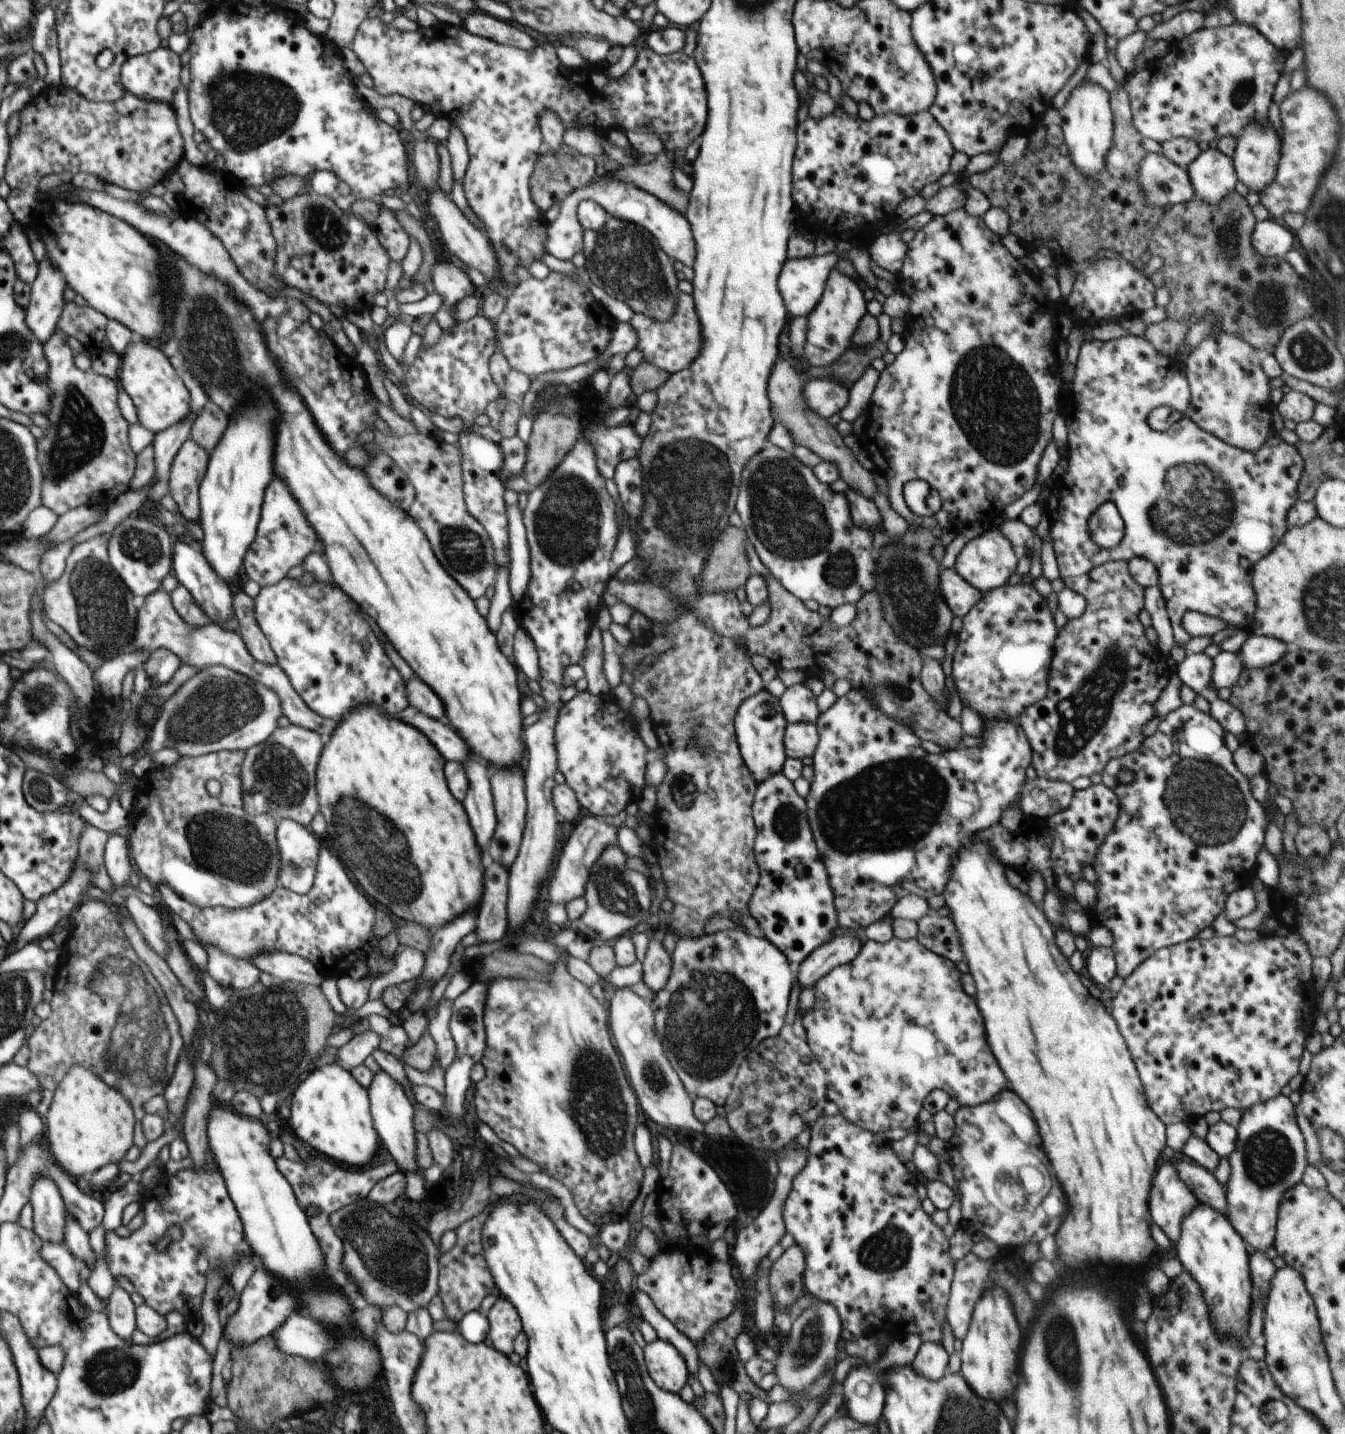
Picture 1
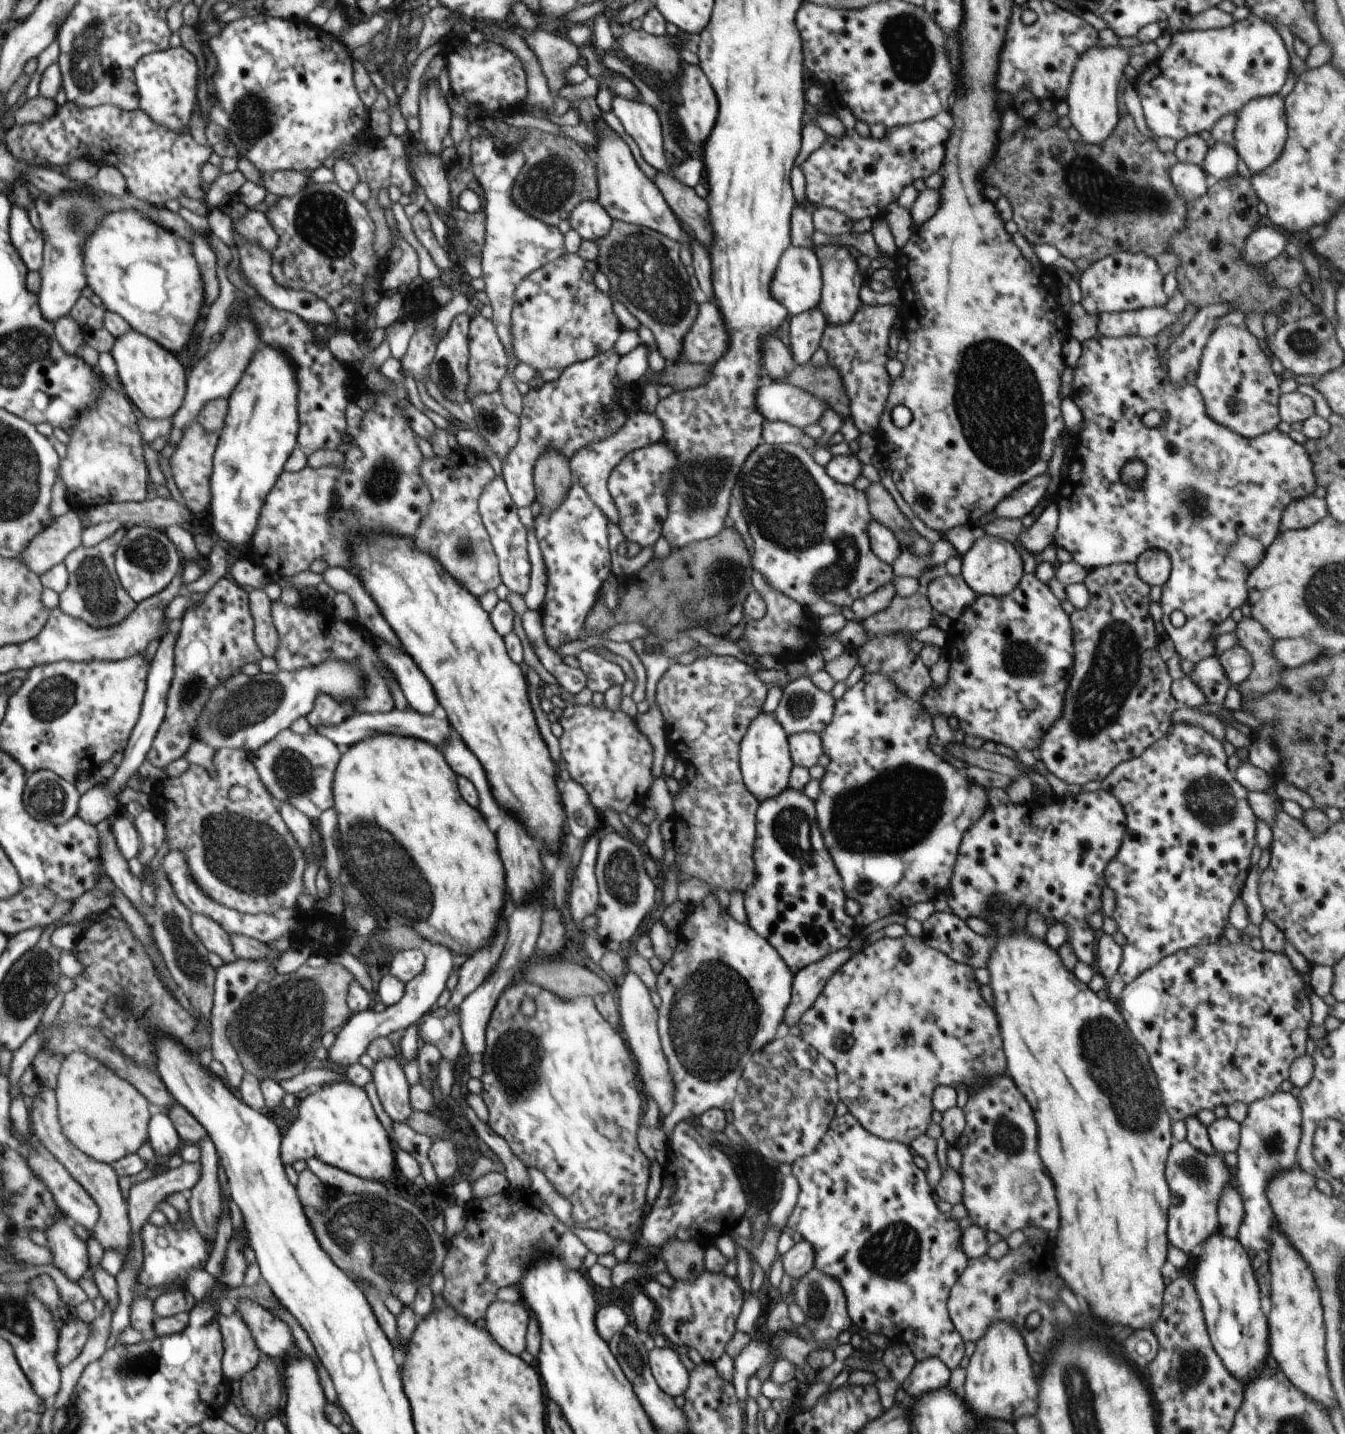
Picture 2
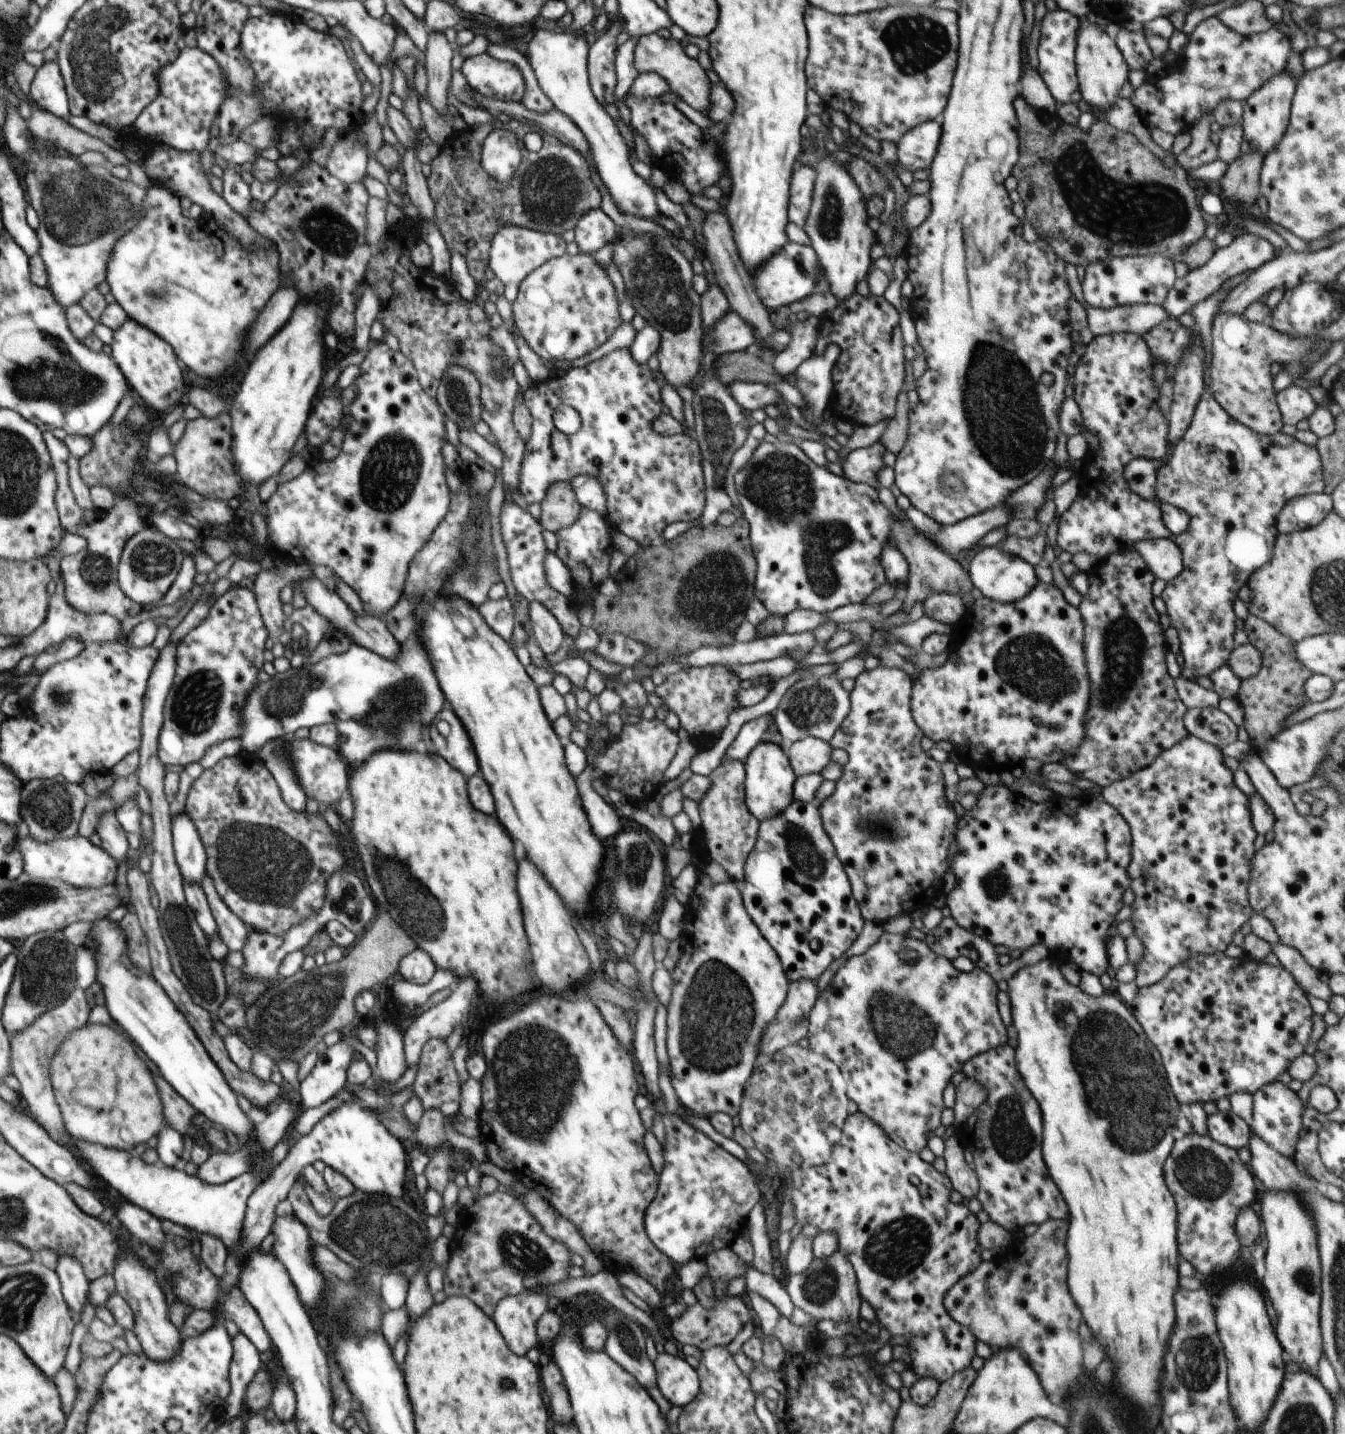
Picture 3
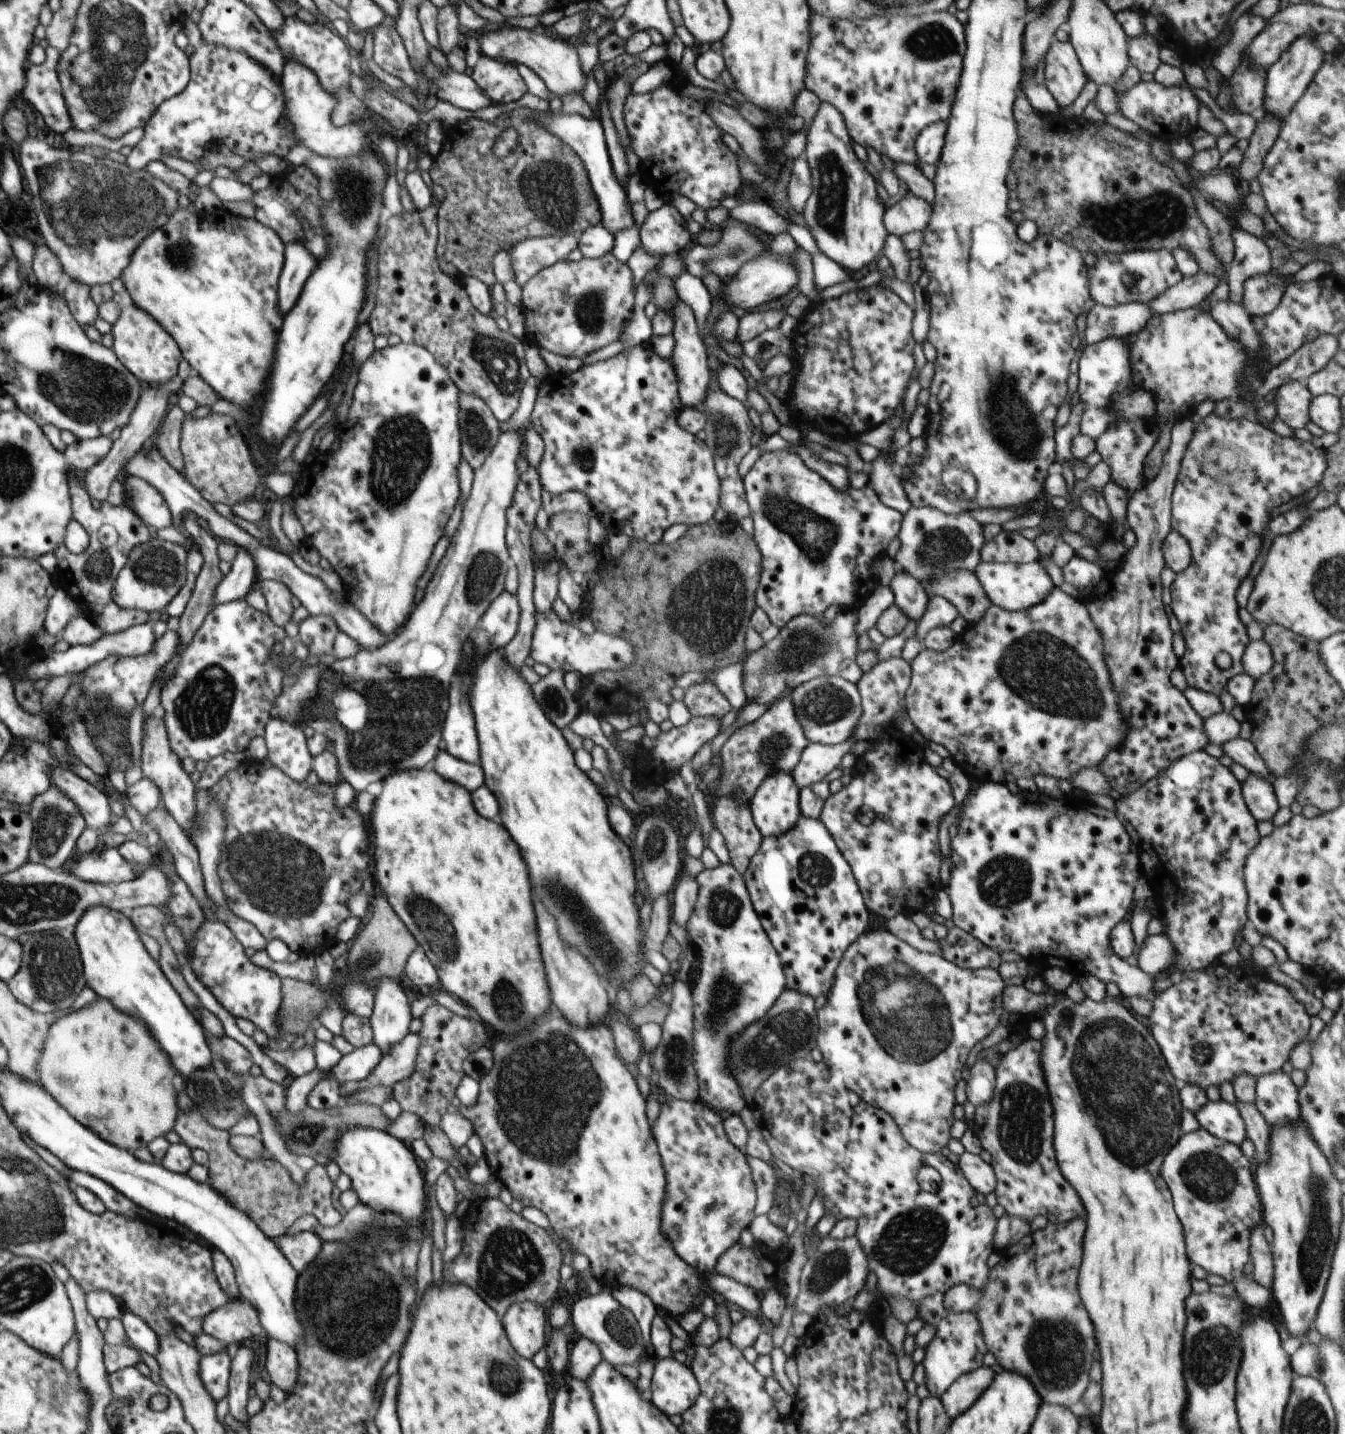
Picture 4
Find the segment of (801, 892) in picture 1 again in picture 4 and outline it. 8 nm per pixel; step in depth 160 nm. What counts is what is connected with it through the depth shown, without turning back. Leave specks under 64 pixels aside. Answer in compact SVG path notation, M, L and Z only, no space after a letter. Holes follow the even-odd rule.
M801 816L783 835L763 837L760 848L750 860L743 877L755 913L780 955L786 977L786 990L798 991L814 999L820 994L828 996L835 979L835 970L844 953L872 924L872 914L865 905L851 866L829 830L821 820ZM794 888L804 892L804 896L798 896Z

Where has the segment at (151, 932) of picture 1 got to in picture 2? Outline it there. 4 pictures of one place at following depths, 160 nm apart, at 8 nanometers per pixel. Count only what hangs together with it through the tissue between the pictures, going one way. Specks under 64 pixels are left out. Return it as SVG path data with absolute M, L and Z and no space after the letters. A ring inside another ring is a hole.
M110 830L100 839L102 848L100 856L102 861L103 872L110 878L111 882L122 891L142 914L149 921L153 914L152 907L144 902L140 893L143 880L135 877L128 868L128 861L125 860L123 854L119 851L113 832Z

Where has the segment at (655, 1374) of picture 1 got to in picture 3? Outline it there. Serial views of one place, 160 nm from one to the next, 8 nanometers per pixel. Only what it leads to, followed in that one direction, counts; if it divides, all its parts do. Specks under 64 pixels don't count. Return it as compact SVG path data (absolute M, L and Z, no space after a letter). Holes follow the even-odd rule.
M658 1354L654 1362L656 1384L662 1396L673 1406L686 1406L700 1390L698 1373L683 1355Z

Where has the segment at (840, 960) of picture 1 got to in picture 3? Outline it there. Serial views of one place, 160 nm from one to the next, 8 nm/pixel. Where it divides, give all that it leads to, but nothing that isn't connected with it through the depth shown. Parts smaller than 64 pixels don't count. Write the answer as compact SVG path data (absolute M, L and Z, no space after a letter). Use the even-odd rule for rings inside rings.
M802 979L789 984L787 999L763 1030L758 1056L774 1056L784 1047L798 1045L807 1037L809 1014L819 994L816 981Z

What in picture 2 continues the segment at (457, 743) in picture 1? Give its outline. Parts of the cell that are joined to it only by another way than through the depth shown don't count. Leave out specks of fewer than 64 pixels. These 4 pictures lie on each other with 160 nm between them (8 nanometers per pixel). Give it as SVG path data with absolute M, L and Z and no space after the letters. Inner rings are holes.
M370 536L364 542L356 538L354 558L362 584L376 600L392 630L398 634L404 650L414 658L418 668L430 680L438 702L448 712L450 724L482 762L496 802L504 806L506 812L512 812L520 822L524 822L524 828L540 846L546 846L548 852L558 852L564 842L566 814L560 802L560 792L556 788L556 766L550 760L548 746L544 746L541 730L530 708L528 682L522 674L525 668L520 668L510 660L504 640L494 630L489 613L471 592L450 574L446 574L432 556L414 550L410 538ZM394 707L390 712L360 713L347 717L344 722L336 725L328 725L312 729L325 736L340 746L353 747L364 739L372 738L376 734L402 734L408 738L420 738L424 742L430 742L434 746L440 746L450 738L450 724L446 720L436 720L432 716L422 716L418 712L400 711Z

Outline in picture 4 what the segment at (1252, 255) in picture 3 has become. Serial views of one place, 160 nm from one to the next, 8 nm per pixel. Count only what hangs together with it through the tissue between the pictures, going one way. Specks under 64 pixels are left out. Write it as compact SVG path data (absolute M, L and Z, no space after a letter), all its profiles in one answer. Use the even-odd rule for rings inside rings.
M1202 271L1191 277L1183 277L1178 284L1153 298L1147 305L1156 314L1171 313L1177 310L1201 306L1214 292L1216 285L1224 277L1209 275Z

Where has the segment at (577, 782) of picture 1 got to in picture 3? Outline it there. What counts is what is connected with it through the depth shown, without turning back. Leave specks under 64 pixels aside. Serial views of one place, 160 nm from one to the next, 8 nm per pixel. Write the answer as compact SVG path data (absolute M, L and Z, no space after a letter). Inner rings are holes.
M642 718L640 724L623 724L623 733L619 737L610 735L606 747L596 754L591 747L591 738L599 730L602 723L600 725L592 721L589 723L594 725L594 731L587 734L590 739L590 746L585 753L589 764L594 761L594 766L596 766L594 779L606 780L608 788L620 790L630 800L631 798L642 800L642 798L650 796L658 788L658 784L662 782L666 768L670 766L672 758L676 756L680 742L678 730L671 729L664 719L648 721Z

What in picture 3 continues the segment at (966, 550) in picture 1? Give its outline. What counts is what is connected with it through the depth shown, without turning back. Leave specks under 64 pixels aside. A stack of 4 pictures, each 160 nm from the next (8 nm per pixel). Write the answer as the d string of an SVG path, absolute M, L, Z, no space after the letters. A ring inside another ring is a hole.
M999 546L986 547L970 562L968 568L973 586L987 599L1001 603L1013 603L1024 598L1040 580L1033 565L1017 556L1005 553Z

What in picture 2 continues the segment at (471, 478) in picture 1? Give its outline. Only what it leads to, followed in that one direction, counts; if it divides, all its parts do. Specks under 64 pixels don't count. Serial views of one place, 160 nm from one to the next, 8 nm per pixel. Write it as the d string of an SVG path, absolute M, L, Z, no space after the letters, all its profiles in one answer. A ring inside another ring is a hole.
M495 476L490 484L484 487L479 498L478 508L498 557L501 582L513 593L524 596L530 588L530 559L528 559L528 550L526 549L528 546L526 534L528 532L516 513L518 507L514 504L502 477Z

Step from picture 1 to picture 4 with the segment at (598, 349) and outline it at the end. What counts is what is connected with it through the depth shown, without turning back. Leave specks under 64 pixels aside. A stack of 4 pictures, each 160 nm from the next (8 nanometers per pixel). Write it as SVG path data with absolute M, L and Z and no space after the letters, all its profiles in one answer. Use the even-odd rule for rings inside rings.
M614 253L602 258L562 260L540 270L524 286L521 309L527 338L560 356L586 357L618 341L629 327L635 307L632 271Z

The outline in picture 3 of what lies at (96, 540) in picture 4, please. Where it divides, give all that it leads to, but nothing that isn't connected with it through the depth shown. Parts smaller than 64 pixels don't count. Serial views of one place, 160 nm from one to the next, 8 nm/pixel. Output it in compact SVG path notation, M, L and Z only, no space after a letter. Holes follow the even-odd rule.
M52 431L43 433L43 439L48 447L53 469L56 477L56 510L60 525L65 532L78 534L87 541L87 547L75 555L66 555L59 560L60 578L65 587L67 601L71 603L76 610L83 611L87 615L109 614L119 621L126 620L126 616L136 616L144 610L140 603L129 599L120 590L117 581L116 571L121 559L124 545L136 533L144 530L147 526L144 505L137 499L129 496L115 496L115 501L111 509L103 511L102 509L84 510L76 502L74 493L69 483L68 458L70 451L63 440L54 436Z

